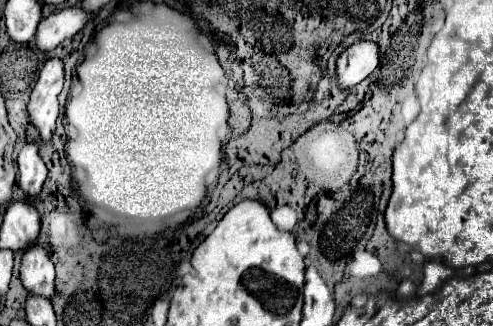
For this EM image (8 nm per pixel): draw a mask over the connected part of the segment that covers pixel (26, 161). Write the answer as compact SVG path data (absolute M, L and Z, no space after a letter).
M34 143L24 145L22 151L18 153L16 163L18 163L18 171L20 171L18 185L28 199L34 199L36 195L40 195L42 185L48 175L48 169L38 155L38 147Z

